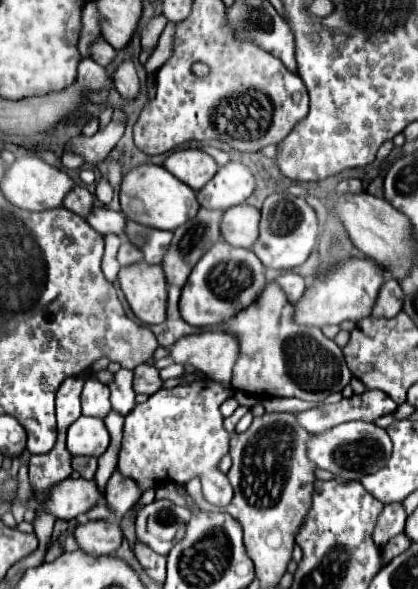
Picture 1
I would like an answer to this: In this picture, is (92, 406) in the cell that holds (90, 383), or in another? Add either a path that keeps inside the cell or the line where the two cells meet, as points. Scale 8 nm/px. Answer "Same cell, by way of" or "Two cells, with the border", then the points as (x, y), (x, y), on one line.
Same cell, by way of (91, 395)

